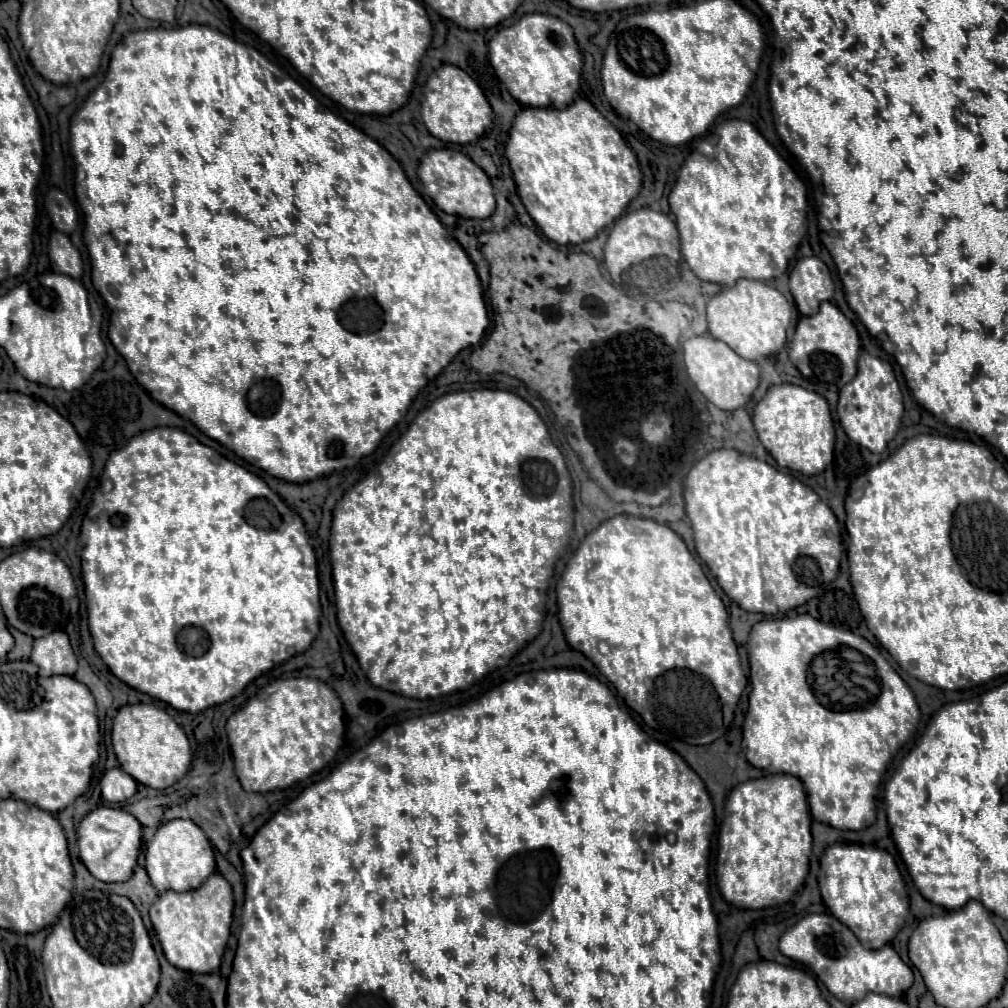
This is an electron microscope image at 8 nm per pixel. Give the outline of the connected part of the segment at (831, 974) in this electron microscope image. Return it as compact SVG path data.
M807 914L781 936L779 952L795 962L807 964L827 990L843 1002L857 1002L867 992L901 998L913 984L911 968L889 944L881 950L865 950L855 934L831 914Z

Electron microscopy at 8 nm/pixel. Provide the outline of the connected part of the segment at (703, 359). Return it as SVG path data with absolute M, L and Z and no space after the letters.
M709 334L695 336L685 342L685 366L697 390L719 410L743 408L759 386L759 366L751 360L741 358L725 342L715 340Z

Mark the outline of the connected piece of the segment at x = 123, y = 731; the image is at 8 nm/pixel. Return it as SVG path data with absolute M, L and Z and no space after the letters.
M133 704L123 706L111 728L111 744L119 766L133 776L139 784L163 790L181 780L191 764L191 748L185 732L179 724L155 704Z

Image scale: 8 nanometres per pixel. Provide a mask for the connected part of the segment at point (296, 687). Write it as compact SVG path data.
M275 680L227 720L235 774L247 792L285 790L329 764L343 740L343 704L321 680Z

